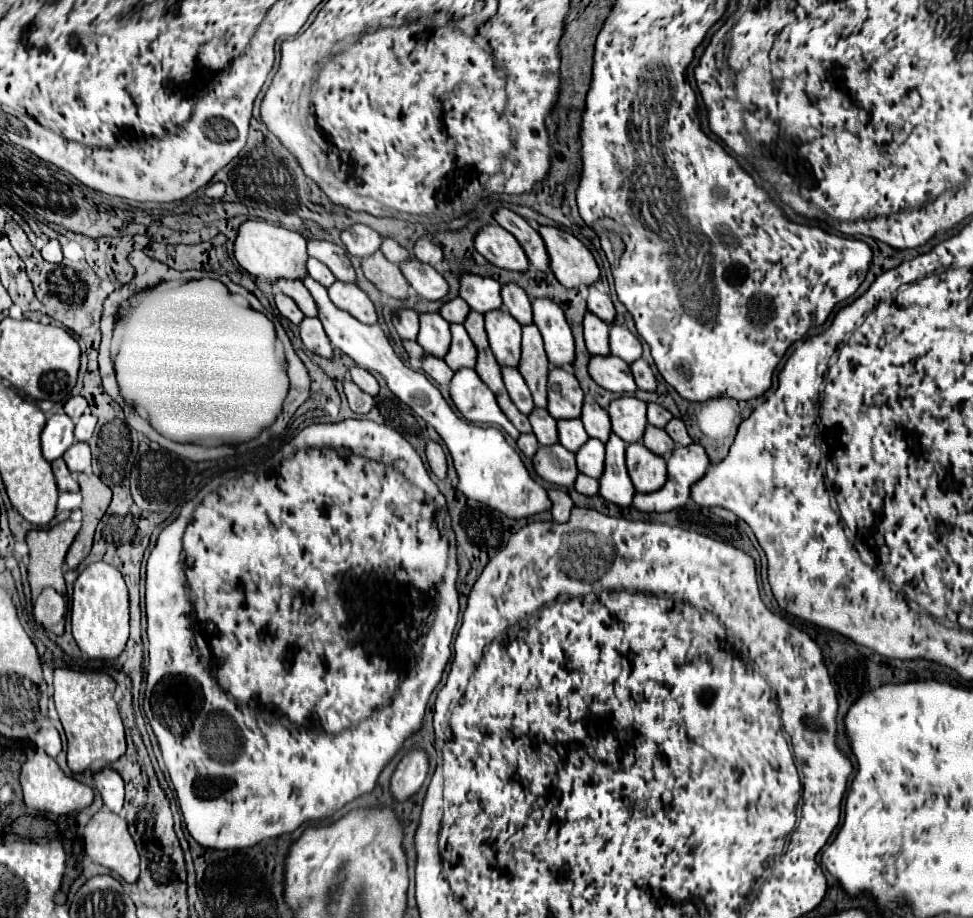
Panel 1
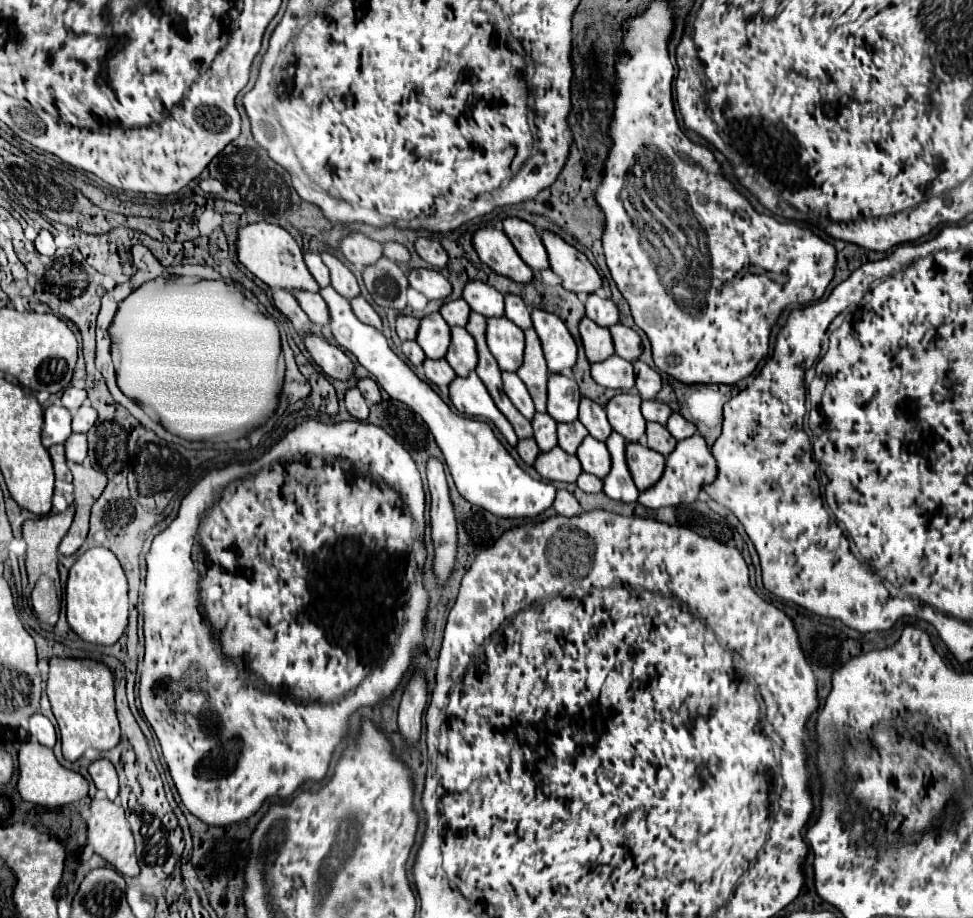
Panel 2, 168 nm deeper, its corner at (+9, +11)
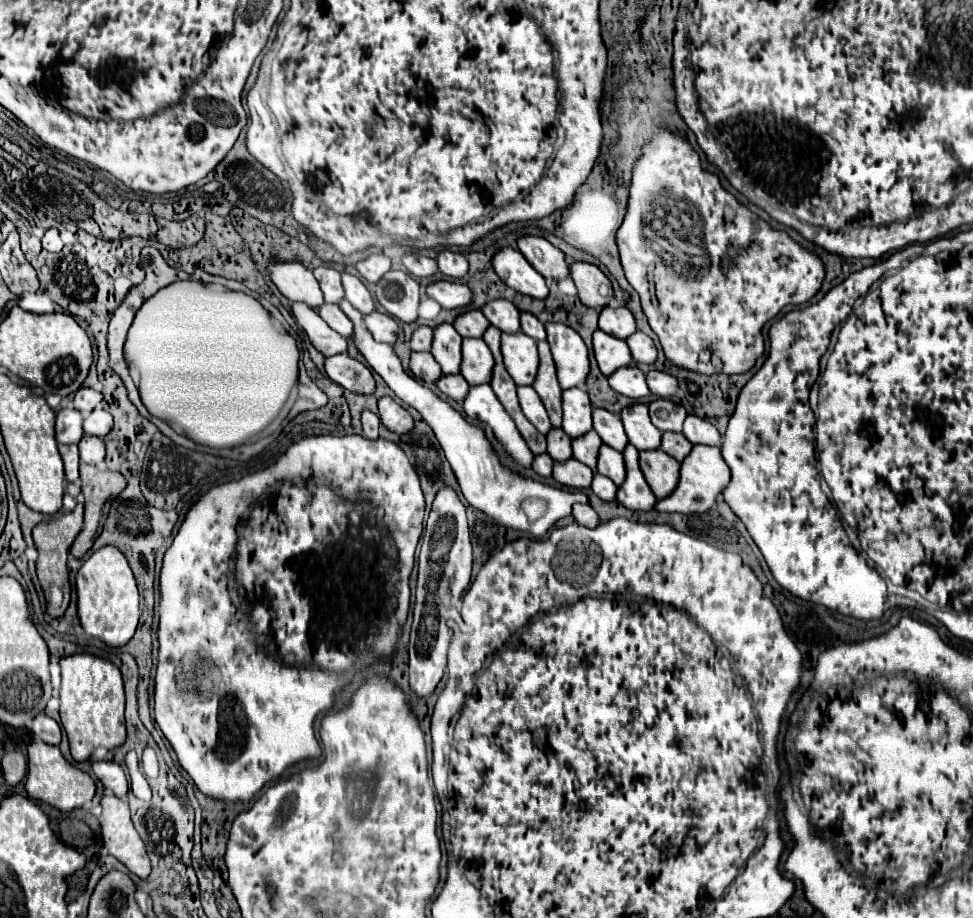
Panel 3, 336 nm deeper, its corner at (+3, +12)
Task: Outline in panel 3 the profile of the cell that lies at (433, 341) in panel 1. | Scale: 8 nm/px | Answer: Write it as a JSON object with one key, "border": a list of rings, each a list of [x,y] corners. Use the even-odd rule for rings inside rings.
{"border":[[[440,324],[434,330],[432,356],[442,366],[444,374],[460,372],[460,362],[462,362],[460,346],[462,346],[462,340],[460,340],[460,336],[456,336],[456,330],[452,328],[452,324]]]}

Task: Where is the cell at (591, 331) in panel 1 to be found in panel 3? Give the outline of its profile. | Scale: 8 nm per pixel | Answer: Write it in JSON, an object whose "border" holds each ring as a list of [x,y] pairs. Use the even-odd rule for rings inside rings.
{"border":[[[594,332],[594,356],[604,376],[610,376],[618,368],[632,364],[632,354],[626,340],[608,336],[606,332]]]}

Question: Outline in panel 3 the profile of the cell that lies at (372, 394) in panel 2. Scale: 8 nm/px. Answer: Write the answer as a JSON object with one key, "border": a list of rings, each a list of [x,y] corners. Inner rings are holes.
{"border":[[[384,396],[380,398],[378,402],[378,416],[380,416],[380,422],[390,430],[390,432],[396,432],[396,434],[404,434],[404,432],[410,432],[414,428],[414,420],[410,416],[408,410],[404,410],[400,404],[396,404],[392,398]]]}

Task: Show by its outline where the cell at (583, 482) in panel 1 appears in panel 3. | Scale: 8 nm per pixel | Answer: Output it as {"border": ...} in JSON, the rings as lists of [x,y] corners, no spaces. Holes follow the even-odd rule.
{"border":[[[596,474],[594,476],[594,482],[592,482],[592,492],[600,498],[600,500],[604,500],[604,502],[614,502],[616,500],[616,484],[610,480],[610,478],[606,478],[606,476],[602,476],[602,474]]]}

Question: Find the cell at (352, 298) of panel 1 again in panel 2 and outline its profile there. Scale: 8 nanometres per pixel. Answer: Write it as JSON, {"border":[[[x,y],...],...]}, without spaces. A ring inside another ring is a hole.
{"border":[[[362,295],[352,297],[352,299],[350,299],[350,307],[352,307],[354,315],[356,315],[362,323],[368,323],[368,325],[372,325],[372,327],[376,327],[376,329],[382,327],[382,321],[380,321],[378,313],[374,311],[374,307],[372,307]]]}

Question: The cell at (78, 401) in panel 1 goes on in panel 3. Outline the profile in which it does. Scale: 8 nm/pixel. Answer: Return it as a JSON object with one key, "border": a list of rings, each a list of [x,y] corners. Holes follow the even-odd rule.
{"border":[[[80,388],[74,396],[74,408],[80,410],[84,416],[90,414],[98,402],[102,402],[102,394],[92,388]]]}

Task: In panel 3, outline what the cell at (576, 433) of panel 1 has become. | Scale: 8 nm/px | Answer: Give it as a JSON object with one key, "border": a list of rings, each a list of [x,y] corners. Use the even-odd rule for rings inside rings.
{"border":[[[590,430],[588,434],[572,440],[574,458],[584,462],[592,472],[596,472],[596,460],[598,460],[600,446],[602,446],[602,440],[600,440],[600,436],[594,430]]]}

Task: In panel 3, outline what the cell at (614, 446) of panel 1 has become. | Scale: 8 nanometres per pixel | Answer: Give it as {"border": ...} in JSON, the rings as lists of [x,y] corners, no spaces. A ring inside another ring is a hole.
{"border":[[[628,444],[624,450],[626,460],[626,480],[618,488],[618,502],[624,504],[628,510],[642,510],[648,512],[656,504],[656,496],[652,494],[640,466],[638,466],[638,450]]]}

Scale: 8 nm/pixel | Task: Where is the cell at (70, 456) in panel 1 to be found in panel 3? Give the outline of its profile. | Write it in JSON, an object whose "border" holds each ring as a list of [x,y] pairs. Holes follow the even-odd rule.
{"border":[[[84,436],[80,440],[80,460],[86,464],[94,464],[94,466],[102,466],[104,456],[106,456],[106,448],[104,448],[104,440],[98,436]]]}

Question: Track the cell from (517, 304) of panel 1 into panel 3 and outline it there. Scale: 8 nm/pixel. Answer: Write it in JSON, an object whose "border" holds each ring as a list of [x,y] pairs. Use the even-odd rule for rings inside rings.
{"border":[[[522,312],[520,314],[520,322],[522,322],[522,332],[528,334],[530,338],[534,338],[536,342],[538,340],[546,340],[546,330],[544,330],[544,324],[540,320],[536,320],[536,316],[528,314],[528,312]]]}

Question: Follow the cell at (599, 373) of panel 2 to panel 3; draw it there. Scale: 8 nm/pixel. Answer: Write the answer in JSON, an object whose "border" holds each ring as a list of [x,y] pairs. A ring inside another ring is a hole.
{"border":[[[636,366],[630,368],[620,368],[616,370],[610,378],[608,378],[610,386],[618,392],[624,394],[628,398],[644,398],[650,394],[648,384],[646,384],[646,376],[642,370],[638,370]]]}

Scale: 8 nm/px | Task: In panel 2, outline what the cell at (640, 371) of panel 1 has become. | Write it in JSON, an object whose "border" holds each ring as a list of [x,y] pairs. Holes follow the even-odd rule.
{"border":[[[638,359],[632,361],[632,365],[634,365],[636,389],[638,389],[640,397],[642,397],[642,399],[652,399],[652,397],[656,397],[656,393],[658,393],[660,387],[662,387],[660,375],[658,375],[654,369],[650,369],[646,363],[638,361]]]}

